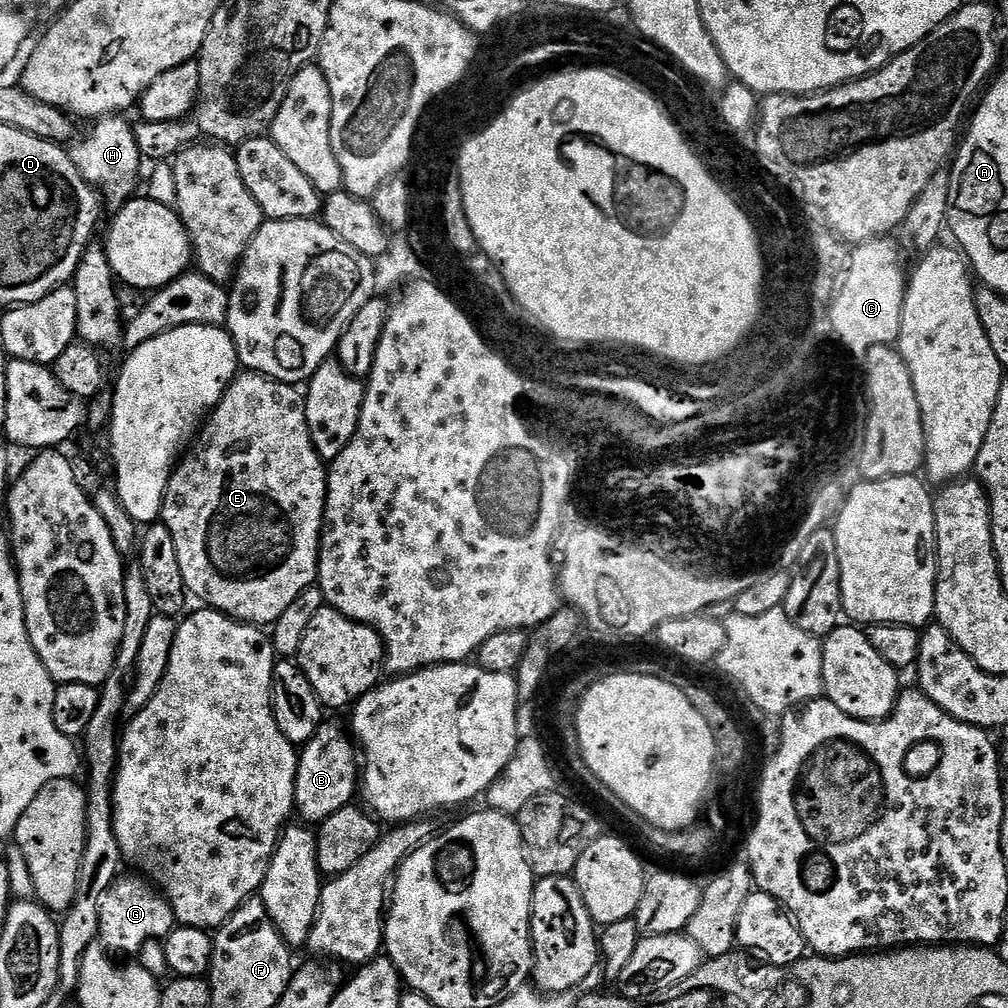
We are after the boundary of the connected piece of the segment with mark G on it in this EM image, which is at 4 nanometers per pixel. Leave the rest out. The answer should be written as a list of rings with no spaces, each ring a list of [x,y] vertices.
[[[124,874],[116,879],[108,887],[106,894],[102,894],[102,902],[98,906],[99,943],[103,944],[116,958],[139,957],[142,946],[146,946],[146,942],[163,941],[164,937],[169,936],[178,924],[171,906],[163,895],[147,879],[136,874],[131,875]]]

